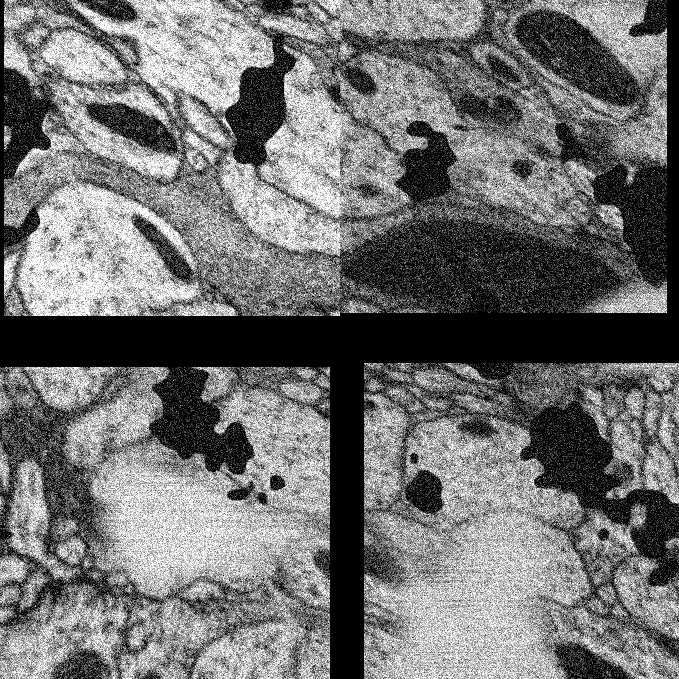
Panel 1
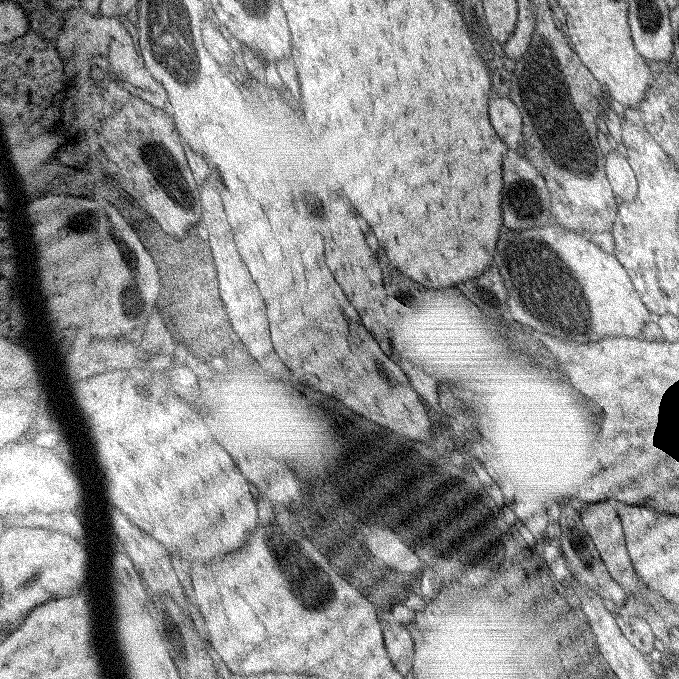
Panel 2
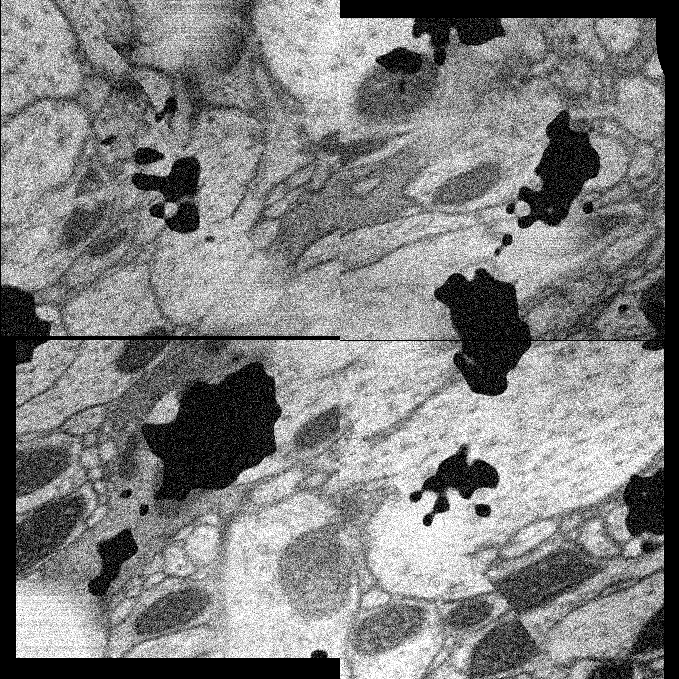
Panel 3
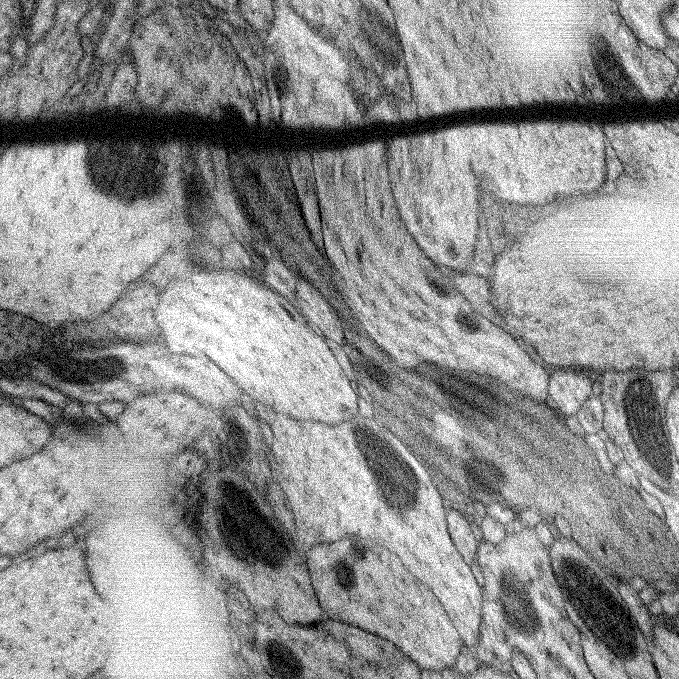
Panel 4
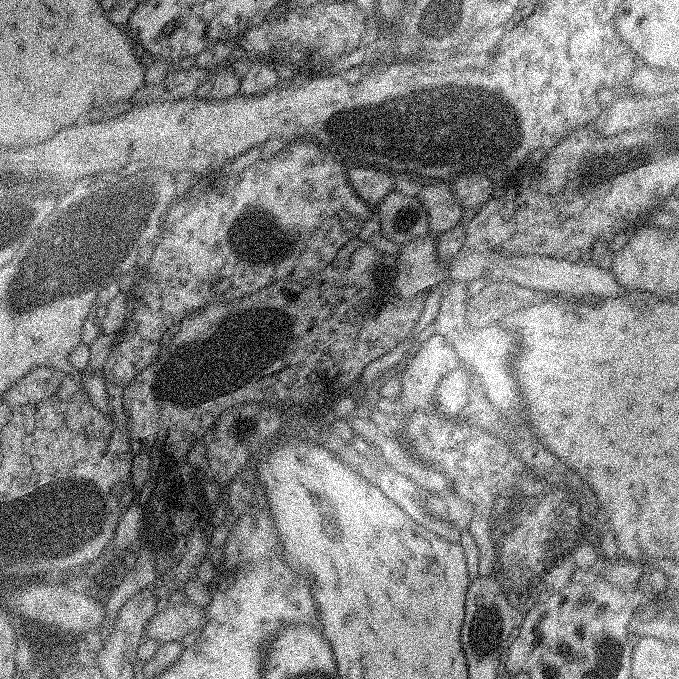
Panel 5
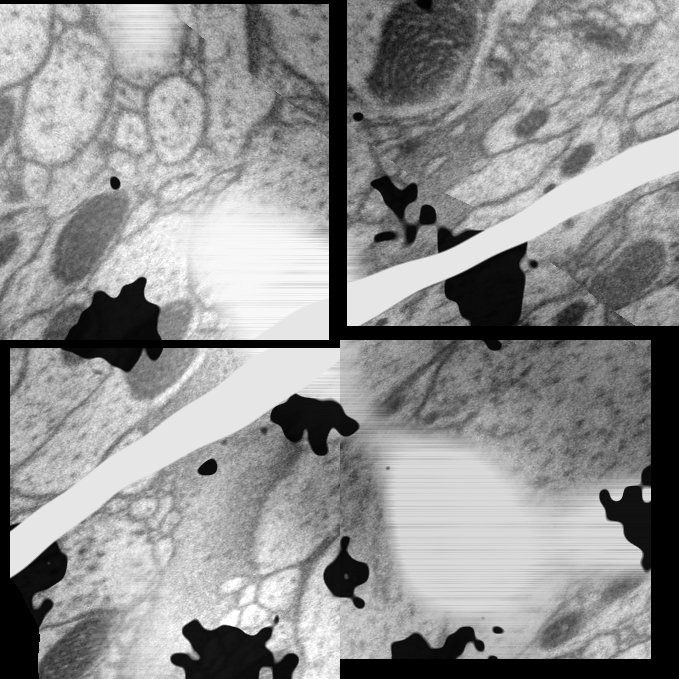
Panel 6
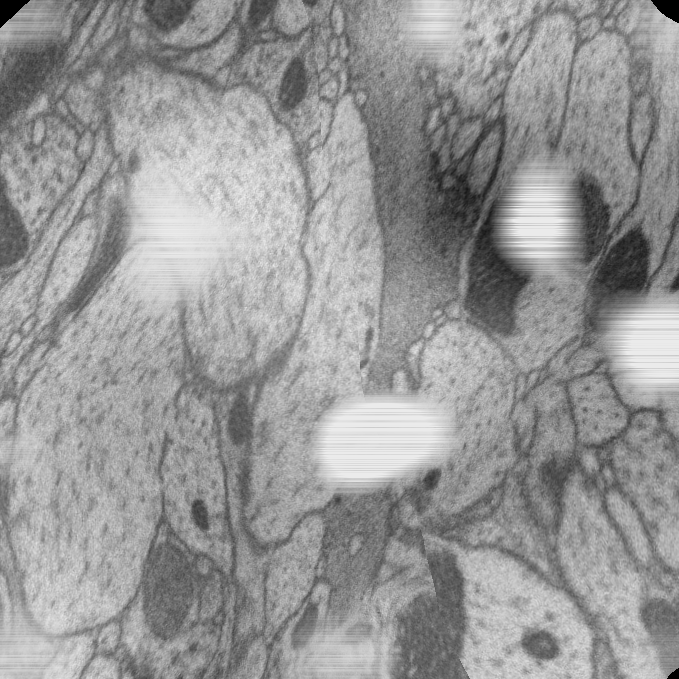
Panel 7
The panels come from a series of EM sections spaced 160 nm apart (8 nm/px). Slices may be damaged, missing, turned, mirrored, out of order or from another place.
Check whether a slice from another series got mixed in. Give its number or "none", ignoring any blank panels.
5

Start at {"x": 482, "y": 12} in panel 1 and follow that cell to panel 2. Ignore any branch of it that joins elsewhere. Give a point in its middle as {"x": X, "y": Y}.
{"x": 394, "y": 93}

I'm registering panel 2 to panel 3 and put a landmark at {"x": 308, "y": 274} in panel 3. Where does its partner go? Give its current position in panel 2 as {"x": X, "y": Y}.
{"x": 264, "y": 340}

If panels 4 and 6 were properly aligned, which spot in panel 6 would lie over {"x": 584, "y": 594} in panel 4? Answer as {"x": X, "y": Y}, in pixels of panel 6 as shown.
{"x": 102, "y": 628}

